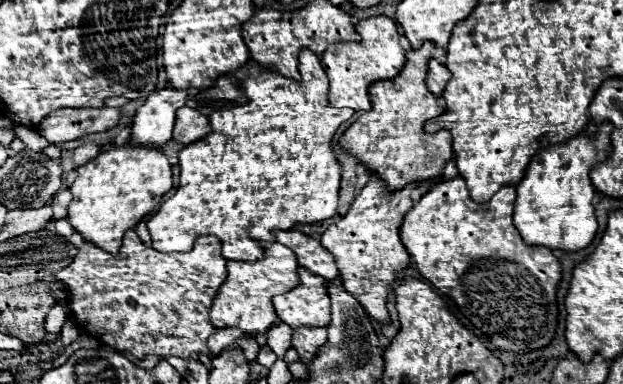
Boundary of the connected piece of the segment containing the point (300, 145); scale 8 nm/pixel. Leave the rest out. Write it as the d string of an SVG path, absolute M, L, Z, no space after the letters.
M308 48L300 52L300 74L302 80L292 80L272 68L262 68L256 78L242 80L240 88L248 102L212 114L212 132L180 150L180 186L148 220L154 250L184 252L190 250L198 234L214 234L222 242L222 256L226 260L254 262L264 254L258 240L274 242L274 230L290 230L298 222L318 222L336 214L342 164L334 154L332 138L338 126L350 120L354 110L336 110L328 104L326 72L322 70L320 58Z

